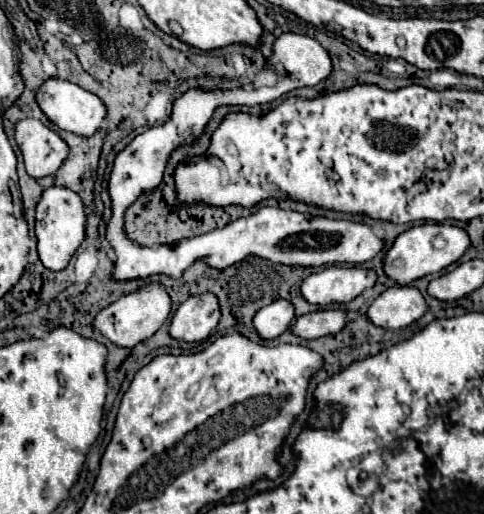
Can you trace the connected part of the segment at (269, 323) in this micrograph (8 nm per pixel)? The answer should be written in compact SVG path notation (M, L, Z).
M275 300L273 304L265 306L255 314L255 328L261 338L277 338L283 334L295 320L295 308L291 306L289 300Z

